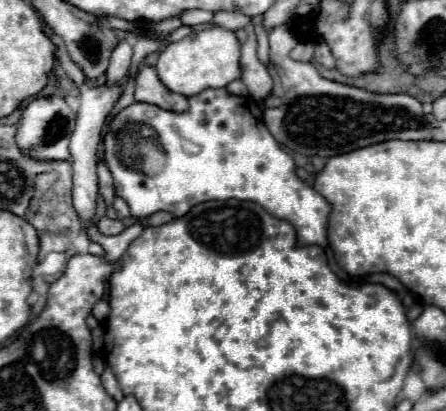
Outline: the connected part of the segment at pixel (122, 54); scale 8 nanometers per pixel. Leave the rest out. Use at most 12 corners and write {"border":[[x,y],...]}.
{"border":[[121,41],[107,69],[107,83],[117,85],[129,71],[133,49]]}

